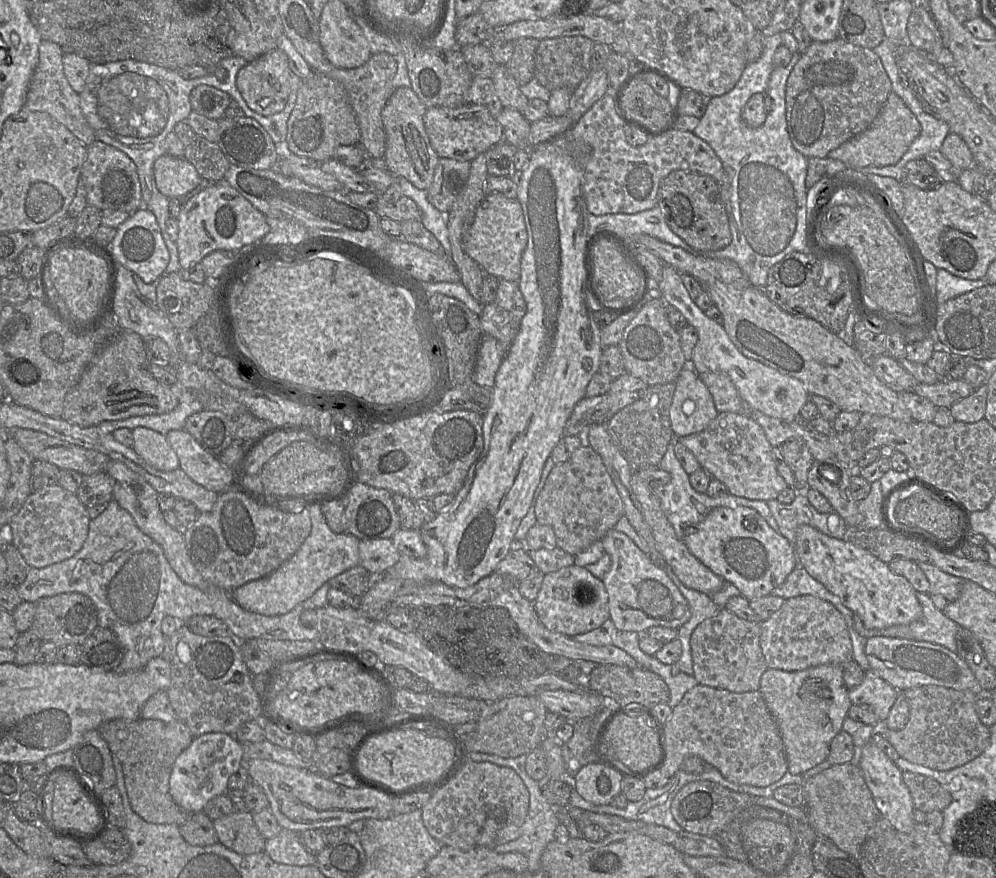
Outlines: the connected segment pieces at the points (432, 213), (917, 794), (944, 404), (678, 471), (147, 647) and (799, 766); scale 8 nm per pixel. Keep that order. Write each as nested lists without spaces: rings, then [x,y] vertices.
[[[403,177],[398,179],[398,183],[402,195],[411,198],[419,207],[424,227],[437,238],[446,254],[451,257],[447,213],[442,213],[429,202],[426,190],[418,189]]]
[[[904,771],[902,779],[910,791],[915,809],[922,813],[942,812],[952,801],[950,792],[931,777]]]
[[[941,378],[935,384],[918,383],[913,392],[923,398],[926,398],[938,408],[950,408],[961,399],[971,395],[975,389],[966,383],[963,379],[951,380]]]
[[[674,440],[668,445],[658,468],[669,472],[671,475],[671,481],[661,488],[656,488],[654,494],[656,495],[661,509],[663,510],[668,521],[673,526],[676,536],[679,539],[683,539],[685,529],[687,527],[700,523],[706,515],[716,507],[735,508],[738,506],[744,506],[753,508],[767,521],[772,529],[779,532],[779,527],[767,505],[767,502],[764,500],[750,500],[748,498],[732,495],[729,492],[720,497],[710,497],[707,493],[699,493],[694,490],[690,484],[689,475],[685,472],[676,458],[674,452]]]
[[[112,499],[110,502],[108,502],[107,508],[96,518],[91,519],[89,522],[89,528],[88,528],[88,535],[87,538],[82,546],[82,548],[71,558],[66,559],[64,561],[46,566],[44,568],[35,568],[35,567],[30,567],[28,565],[28,571],[27,571],[27,576],[22,584],[19,586],[15,586],[17,588],[18,594],[21,597],[22,601],[28,601],[28,602],[33,602],[37,603],[39,600],[46,598],[46,597],[52,597],[56,596],[58,594],[63,594],[63,593],[70,593],[70,592],[78,592],[82,593],[86,596],[88,596],[93,603],[97,607],[98,611],[98,625],[104,628],[108,628],[112,630],[117,637],[119,638],[120,642],[122,643],[124,649],[125,649],[125,655],[122,660],[122,662],[119,664],[117,669],[111,670],[111,671],[116,671],[116,672],[126,672],[126,671],[131,671],[131,670],[138,670],[143,668],[151,659],[161,656],[165,644],[167,641],[167,637],[163,634],[162,632],[162,620],[166,616],[172,616],[176,618],[179,621],[180,624],[186,624],[190,618],[196,615],[212,615],[215,616],[221,620],[223,620],[227,626],[229,627],[229,633],[238,641],[247,641],[255,638],[264,638],[264,639],[271,639],[271,640],[290,640],[290,641],[311,641],[311,640],[317,640],[319,639],[319,633],[316,629],[314,628],[309,628],[305,625],[302,624],[300,620],[300,616],[304,610],[307,609],[317,609],[326,606],[327,603],[327,593],[331,586],[329,585],[328,582],[324,583],[310,598],[308,598],[306,601],[300,603],[296,607],[294,607],[290,612],[287,614],[281,615],[281,616],[267,616],[263,614],[258,614],[255,612],[251,612],[248,610],[245,610],[242,608],[230,595],[230,592],[226,592],[222,589],[216,589],[216,591],[211,591],[211,592],[206,592],[203,591],[197,587],[191,586],[183,582],[179,576],[176,574],[176,572],[172,569],[170,566],[168,560],[166,559],[164,552],[162,548],[154,541],[152,540],[149,536],[144,534],[136,525],[134,519],[130,515],[128,511],[126,511],[124,508],[122,508],[119,503]]]
[[[823,664],[802,671],[786,672],[768,668],[761,676],[759,691],[779,729],[786,752],[788,771],[803,774],[825,761],[832,739],[842,730],[844,719],[852,705],[848,688],[843,681],[844,667],[840,664]]]

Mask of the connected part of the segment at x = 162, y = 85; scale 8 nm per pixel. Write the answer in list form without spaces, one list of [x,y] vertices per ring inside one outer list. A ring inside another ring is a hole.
[[[231,55],[225,59],[222,59],[219,64],[217,66],[219,67],[222,67],[224,68],[224,72],[225,74],[227,74],[227,78],[226,80],[222,81],[222,80],[218,80],[217,77],[215,76],[214,74],[214,70],[215,68],[213,69],[213,72],[204,76],[204,77],[200,77],[200,78],[195,78],[195,79],[184,79],[178,71],[176,70],[173,70],[173,69],[167,69],[167,68],[163,68],[163,67],[160,67],[160,66],[156,66],[156,65],[151,65],[151,64],[148,64],[148,63],[145,63],[145,62],[138,62],[138,61],[134,61],[134,60],[124,60],[124,61],[117,61],[117,62],[111,62],[111,63],[106,63],[106,64],[91,64],[90,66],[90,71],[89,71],[89,74],[87,76],[87,79],[86,79],[86,84],[85,84],[85,87],[83,89],[83,91],[79,94],[80,96],[80,106],[81,106],[81,109],[83,111],[83,114],[86,118],[86,120],[88,121],[89,125],[92,127],[92,129],[94,130],[94,133],[95,133],[95,137],[96,137],[96,140],[99,140],[101,142],[104,142],[108,145],[111,145],[117,149],[119,149],[120,151],[123,151],[124,153],[126,153],[132,160],[133,162],[136,164],[136,167],[137,167],[137,172],[138,172],[138,176],[139,176],[139,180],[140,180],[140,185],[141,185],[141,192],[142,192],[142,198],[143,198],[143,205],[144,207],[146,207],[147,209],[149,209],[150,211],[152,211],[157,219],[157,222],[159,224],[159,227],[161,229],[161,232],[162,232],[162,236],[164,238],[164,241],[166,243],[166,246],[169,250],[169,254],[170,254],[170,261],[169,261],[169,264],[167,265],[166,267],[166,270],[164,271],[163,275],[162,276],[166,276],[170,273],[173,273],[173,272],[178,272],[181,270],[181,265],[180,265],[180,262],[179,262],[179,253],[178,253],[178,248],[177,248],[177,245],[176,245],[176,242],[173,242],[171,239],[170,239],[170,236],[169,234],[167,233],[166,231],[166,221],[169,217],[171,217],[170,215],[170,212],[169,212],[169,200],[170,198],[167,197],[166,195],[162,194],[159,189],[157,188],[156,186],[156,182],[155,182],[155,175],[154,175],[154,163],[155,161],[162,155],[165,155],[166,154],[166,150],[165,150],[165,138],[166,136],[171,132],[173,131],[174,129],[174,126],[180,122],[180,121],[185,121],[189,114],[192,112],[192,108],[191,108],[191,103],[190,103],[190,93],[191,91],[199,86],[199,85],[208,85],[208,86],[212,86],[214,88],[217,88],[227,94],[230,95],[230,97],[235,100],[238,105],[241,107],[241,109],[243,110],[245,116],[249,117],[249,118],[252,118],[254,120],[256,120],[265,130],[266,132],[269,134],[269,136],[271,137],[272,141],[280,148],[284,148],[285,149],[285,142],[286,142],[286,136],[287,136],[287,124],[288,124],[288,119],[295,107],[295,104],[296,104],[296,98],[297,98],[297,93],[298,93],[298,89],[300,87],[300,85],[302,84],[302,79],[297,76],[295,73],[293,73],[292,71],[290,72],[290,93],[289,93],[289,96],[288,96],[288,99],[287,99],[287,102],[286,102],[286,105],[284,107],[284,109],[281,111],[281,112],[278,112],[274,115],[271,115],[271,116],[262,116],[258,113],[256,113],[255,111],[253,111],[252,109],[250,109],[246,103],[246,101],[244,100],[243,96],[241,95],[241,93],[239,92],[237,86],[236,86],[236,78],[237,78],[237,74],[238,72],[243,68],[245,67],[246,65],[248,64],[248,61],[245,60],[244,58],[242,57],[239,57],[239,56],[235,56],[235,55]]]

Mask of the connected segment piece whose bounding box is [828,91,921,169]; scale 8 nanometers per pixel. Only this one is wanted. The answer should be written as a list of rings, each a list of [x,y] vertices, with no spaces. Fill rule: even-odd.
[[[891,91],[886,103],[871,126],[838,148],[830,151],[828,157],[843,162],[851,169],[895,165],[901,160],[920,132],[921,125],[914,113],[896,93]]]

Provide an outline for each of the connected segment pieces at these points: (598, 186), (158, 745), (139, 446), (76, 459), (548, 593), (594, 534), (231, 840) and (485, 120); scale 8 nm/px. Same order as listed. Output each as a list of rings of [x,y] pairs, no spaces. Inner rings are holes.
[[[613,92],[596,101],[580,120],[564,134],[548,141],[554,141],[568,153],[579,157],[583,165],[582,192],[589,214],[634,214],[651,209],[657,205],[657,192],[660,182],[674,170],[687,170],[705,174],[718,184],[722,178],[723,165],[710,145],[693,132],[671,129],[658,136],[649,137],[642,146],[633,147],[626,139],[626,123],[615,110]]]
[[[113,719],[102,723],[98,731],[107,742],[112,756],[120,761],[132,809],[143,820],[154,824],[181,826],[191,813],[180,808],[169,793],[169,779],[177,757],[195,738],[179,719]]]
[[[145,427],[134,428],[132,434],[132,448],[149,465],[165,472],[179,468],[178,457],[165,435]]]
[[[30,429],[3,431],[13,438],[34,460],[42,460],[81,475],[105,472],[110,458],[96,450],[87,449],[45,433]]]
[[[575,565],[544,575],[533,604],[542,625],[552,632],[569,637],[597,629],[610,618],[608,593],[602,580],[593,576],[585,567]]]
[[[584,443],[566,462],[551,470],[537,500],[535,514],[537,523],[554,530],[557,547],[575,556],[614,529],[624,515],[624,506],[601,457]]]
[[[236,808],[229,815],[213,820],[218,842],[228,849],[251,855],[265,852],[266,840],[256,827],[253,815],[244,808]]]
[[[479,104],[429,107],[424,115],[424,126],[430,144],[439,158],[471,162],[504,139],[503,126],[485,106]]]

